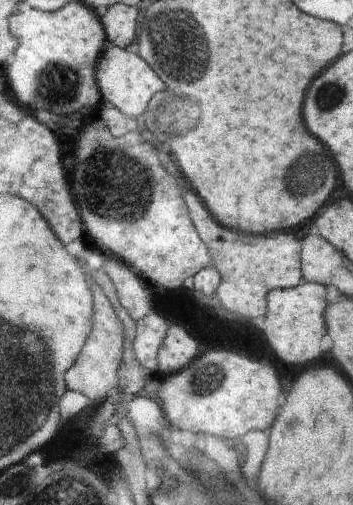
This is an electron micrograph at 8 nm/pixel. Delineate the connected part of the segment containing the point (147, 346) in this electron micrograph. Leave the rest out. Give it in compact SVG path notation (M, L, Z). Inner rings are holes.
M150 312L138 322L138 336L134 340L134 352L138 362L148 368L150 372L156 372L156 354L162 346L162 340L166 336L168 324L158 312Z

